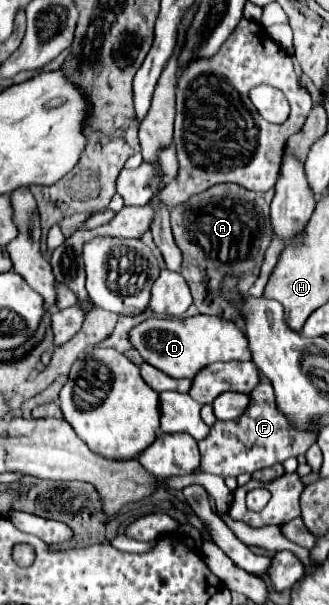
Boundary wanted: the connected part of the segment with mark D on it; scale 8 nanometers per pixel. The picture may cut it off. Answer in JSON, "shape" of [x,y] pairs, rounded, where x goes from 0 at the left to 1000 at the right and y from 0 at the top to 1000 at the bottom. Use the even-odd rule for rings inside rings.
{"shape":[[[599,519],[587,526],[453,526],[398,545],[392,559],[441,598],[538,628],[587,625],[599,612],[617,612],[647,598],[763,595],[745,552],[708,529],[666,522]]]}

